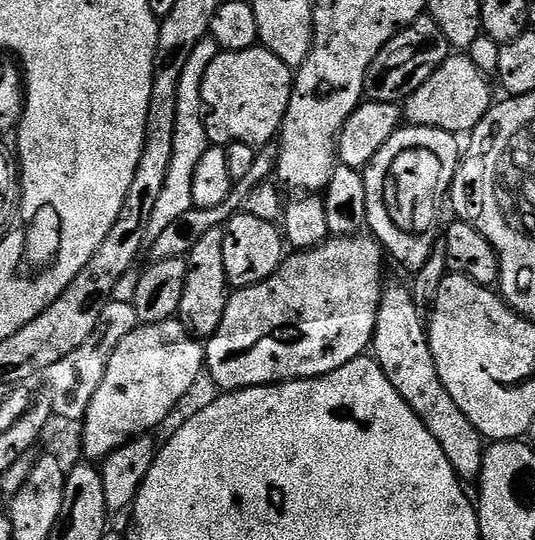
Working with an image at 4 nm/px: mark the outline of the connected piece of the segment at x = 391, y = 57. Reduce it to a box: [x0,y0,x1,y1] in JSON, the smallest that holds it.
[364,16,452,103]

